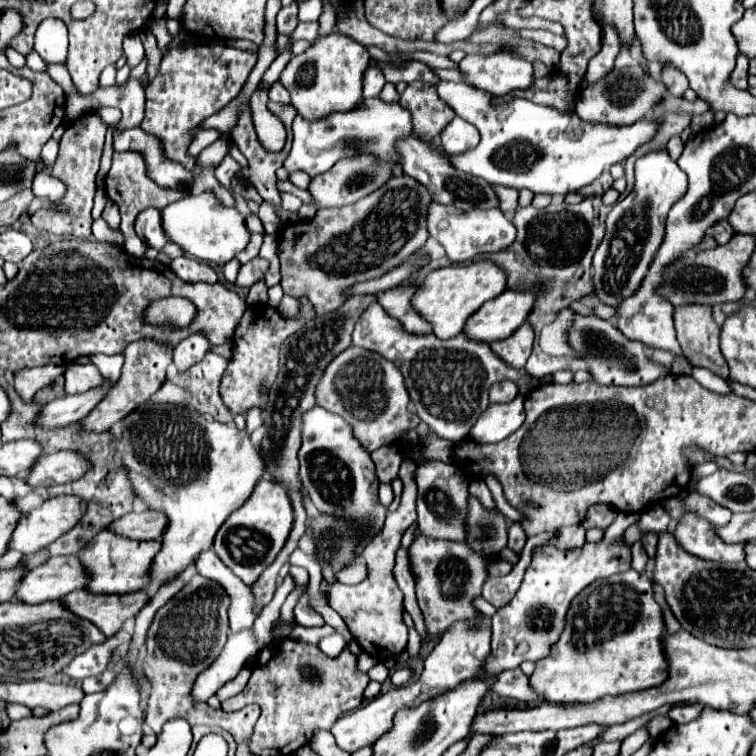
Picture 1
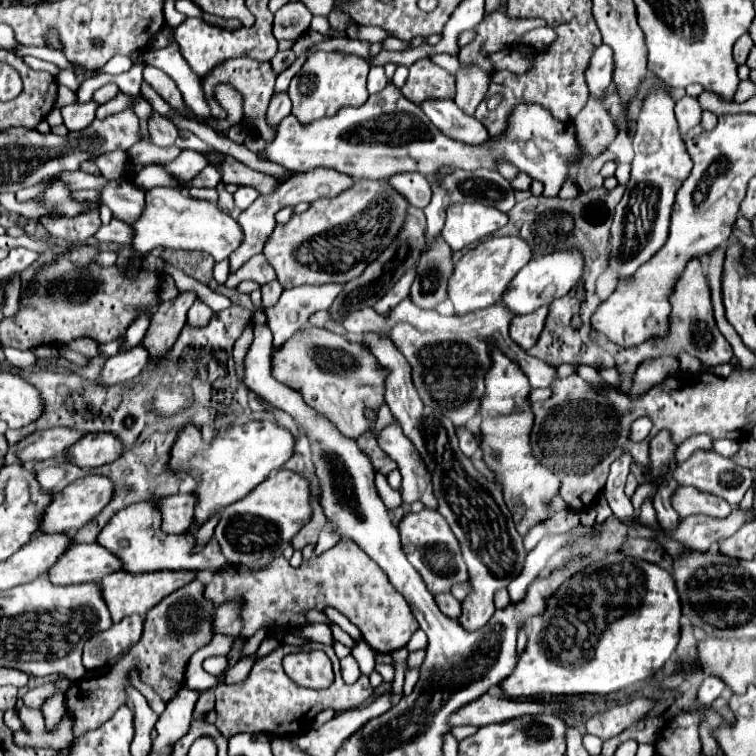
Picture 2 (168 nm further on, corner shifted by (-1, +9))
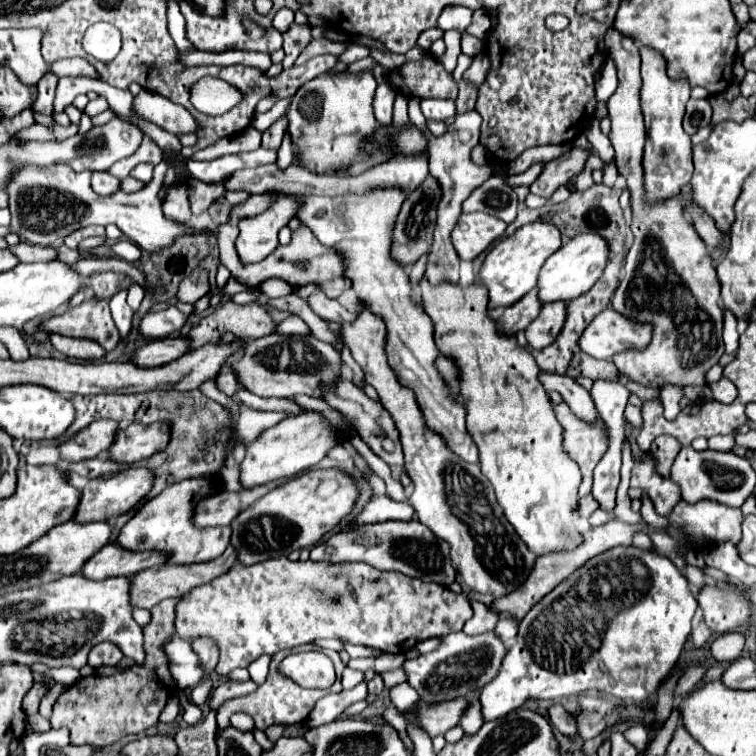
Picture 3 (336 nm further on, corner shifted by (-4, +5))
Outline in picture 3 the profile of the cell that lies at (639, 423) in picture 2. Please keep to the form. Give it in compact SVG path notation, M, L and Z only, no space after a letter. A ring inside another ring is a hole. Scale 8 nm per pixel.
M627 404L624 411L624 416L626 420L636 427L641 427L641 425L643 425L641 409L636 406Z

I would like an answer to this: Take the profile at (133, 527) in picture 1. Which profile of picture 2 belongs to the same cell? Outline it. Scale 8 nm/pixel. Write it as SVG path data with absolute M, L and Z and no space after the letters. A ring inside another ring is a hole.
M186 479L182 491L156 501L156 509L162 513L162 531L164 533L184 533L194 517L194 481Z

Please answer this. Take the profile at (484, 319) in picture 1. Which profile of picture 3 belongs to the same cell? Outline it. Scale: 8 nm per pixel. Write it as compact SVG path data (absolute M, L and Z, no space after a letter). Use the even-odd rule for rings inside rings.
M579 233L577 237L565 241L559 251L555 251L543 265L541 275L539 275L539 297L541 301L571 301L583 293L587 293L597 279L601 277L605 265L609 259L609 243L605 237L597 233ZM573 279L573 281L571 281Z

